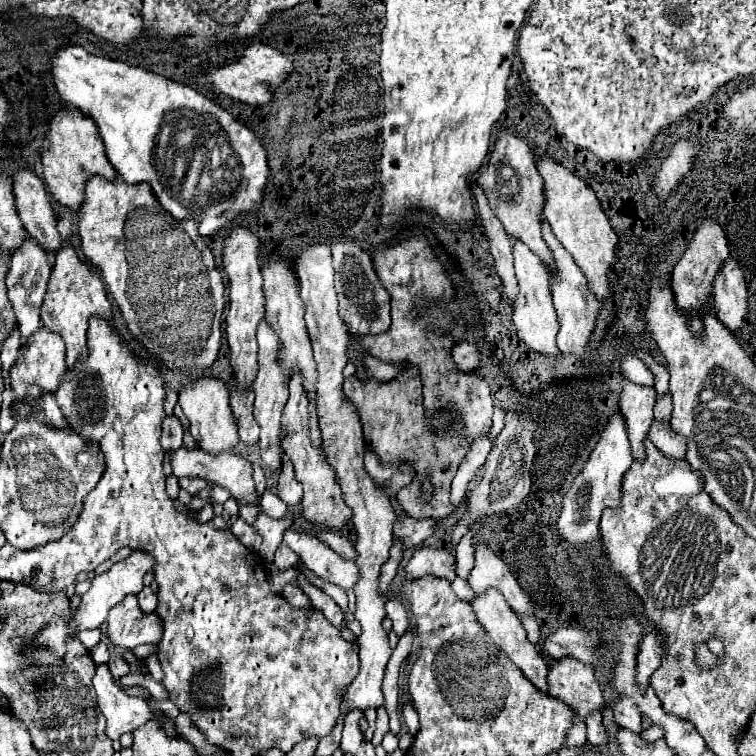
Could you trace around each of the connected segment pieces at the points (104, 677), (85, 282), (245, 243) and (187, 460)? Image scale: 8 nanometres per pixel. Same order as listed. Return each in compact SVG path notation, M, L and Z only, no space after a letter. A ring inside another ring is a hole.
M96 665L92 683L98 695L98 707L106 717L106 735L110 739L120 739L120 735L138 729L150 719L156 719L146 701L126 695L116 685L108 665Z
M62 245L56 251L54 267L48 279L48 289L44 295L44 305L40 307L42 323L60 333L64 343L66 343L66 365L72 367L76 359L86 355L86 329L88 329L88 319L92 315L100 315L104 319L112 319L110 311L110 301L106 297L104 283L100 281L100 275L94 273L94 269L86 263L82 263L74 251L72 245Z
M236 225L224 235L224 251L222 251L222 265L224 273L228 275L228 301L230 311L226 315L226 337L230 343L232 353L232 371L240 379L242 387L250 387L256 379L256 357L258 357L258 341L256 341L256 327L260 317L264 317L264 295L262 295L262 275L258 265L258 249L260 241L250 227Z
M176 449L172 451L172 469L176 477L202 477L224 487L238 503L242 505L258 505L260 495L256 493L254 479L252 479L252 463L246 461L236 451L232 453L204 453L204 451L190 451L190 449Z

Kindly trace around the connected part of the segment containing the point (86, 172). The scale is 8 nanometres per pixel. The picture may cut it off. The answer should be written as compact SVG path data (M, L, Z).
M60 109L48 123L48 133L44 137L42 149L40 149L40 159L42 159L42 169L44 169L44 181L48 187L48 193L56 197L58 203L70 207L72 211L78 211L82 203L82 191L84 183L90 175L100 173L106 179L114 177L114 167L110 165L104 143L100 139L96 123L82 115L78 109Z

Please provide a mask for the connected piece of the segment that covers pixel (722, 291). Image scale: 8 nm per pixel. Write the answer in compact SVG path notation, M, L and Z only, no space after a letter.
M728 257L714 277L712 303L716 317L730 329L738 331L746 315L746 283L736 259Z

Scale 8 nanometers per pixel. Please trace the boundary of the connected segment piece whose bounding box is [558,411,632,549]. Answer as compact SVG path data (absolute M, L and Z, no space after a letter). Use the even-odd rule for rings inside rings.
M614 411L608 417L608 423L604 425L600 439L590 453L588 463L584 465L582 473L574 479L562 503L558 533L560 533L560 539L570 543L572 549L576 549L578 545L586 545L600 535L602 511L606 507L618 507L620 481L622 481L624 471L630 467L630 463L632 463L632 451L630 451L630 443L626 435L626 417L622 415L622 411Z

